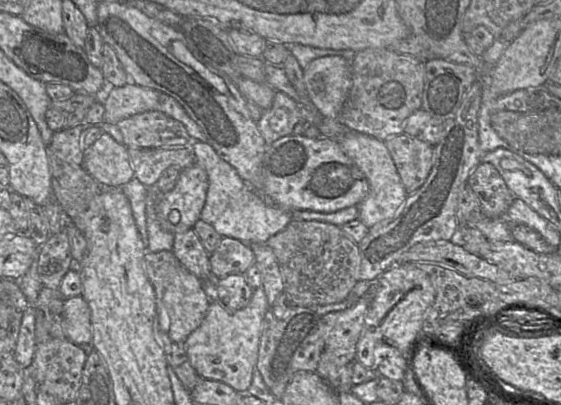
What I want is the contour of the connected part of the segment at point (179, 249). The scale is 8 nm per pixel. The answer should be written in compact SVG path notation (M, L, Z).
M193 229L184 233L174 235L172 253L180 261L182 266L192 274L195 274L201 280L219 280L214 279L210 268L210 253L204 248L198 235Z

